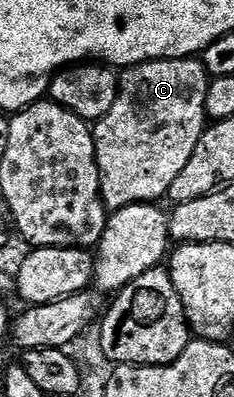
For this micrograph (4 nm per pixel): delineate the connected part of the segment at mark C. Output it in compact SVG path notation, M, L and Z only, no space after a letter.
M194 56L188 58L161 58L155 62L141 62L139 66L132 66L121 71L118 79L118 95L116 96L116 104L112 104L112 112L108 112L108 116L104 116L98 122L93 123L92 126L94 143L96 144L96 160L100 172L102 202L107 211L123 210L125 206L139 206L142 202L154 204L159 201L157 198L165 199L169 195L172 180L176 180L176 176L180 176L180 171L184 169L184 164L188 164L192 152L196 152L196 144L200 144L200 136L207 128L206 97L208 96L210 80L211 77L206 73L204 64Z

